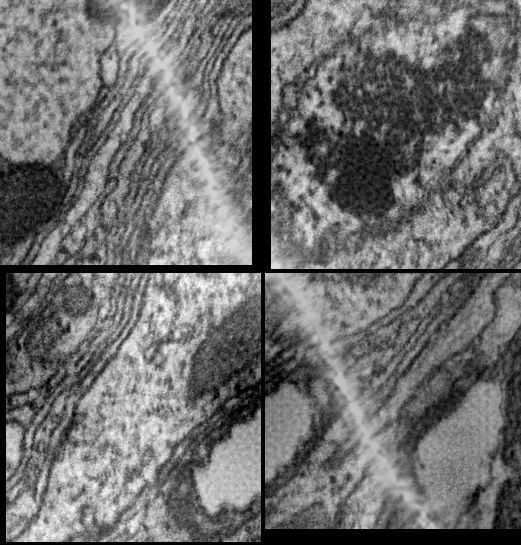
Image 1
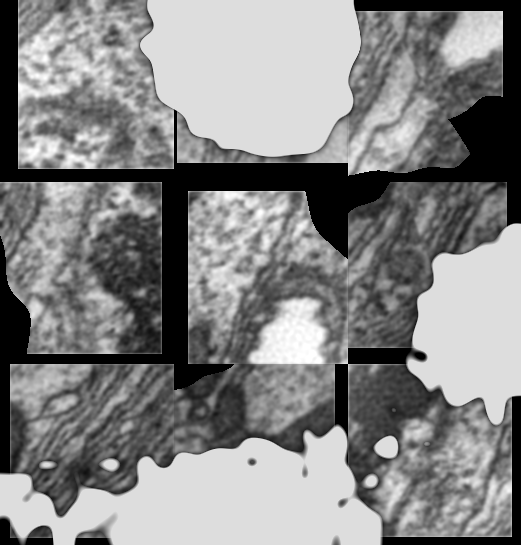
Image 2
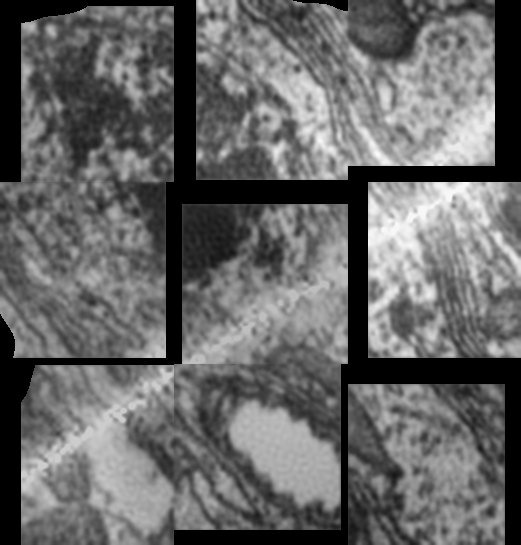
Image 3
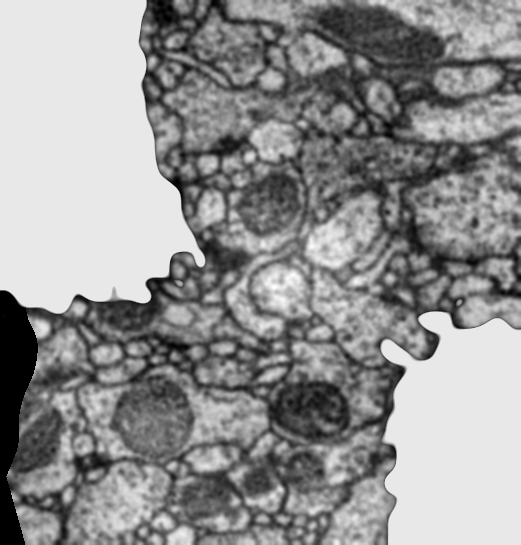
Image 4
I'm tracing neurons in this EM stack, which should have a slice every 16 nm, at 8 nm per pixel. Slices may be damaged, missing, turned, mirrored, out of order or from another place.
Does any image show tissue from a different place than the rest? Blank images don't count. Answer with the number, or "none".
4

